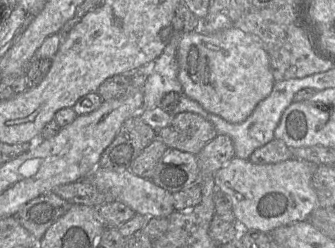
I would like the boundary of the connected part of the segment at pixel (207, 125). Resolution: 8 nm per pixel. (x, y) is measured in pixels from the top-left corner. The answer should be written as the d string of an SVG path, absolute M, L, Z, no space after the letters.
M193 112L174 115L168 126L157 131L157 137L168 149L194 155L217 135L215 126L210 121Z

